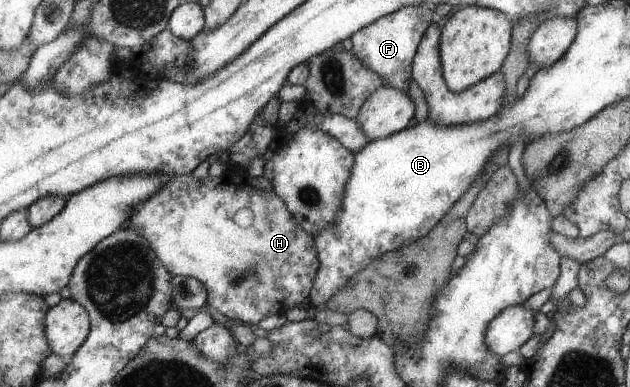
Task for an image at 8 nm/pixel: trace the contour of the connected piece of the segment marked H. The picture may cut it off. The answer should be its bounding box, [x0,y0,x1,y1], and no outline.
[127,171,320,327]

